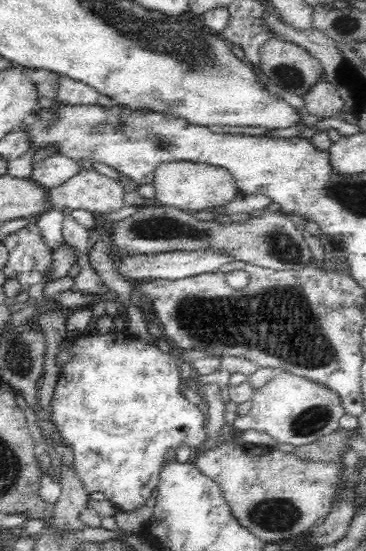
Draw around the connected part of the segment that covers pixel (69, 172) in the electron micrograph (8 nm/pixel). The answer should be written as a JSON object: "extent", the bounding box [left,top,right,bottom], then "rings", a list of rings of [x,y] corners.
{"extent":[30,152,82,190],"rings":[[[57,152],[50,156],[50,158],[40,160],[36,164],[33,164],[31,161],[31,168],[30,180],[49,190],[64,184],[66,180],[76,175],[77,171],[82,167],[78,162]]]}

